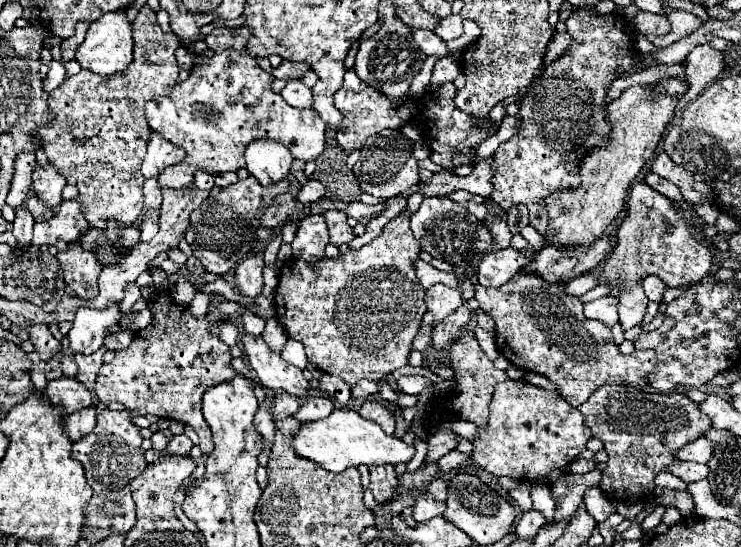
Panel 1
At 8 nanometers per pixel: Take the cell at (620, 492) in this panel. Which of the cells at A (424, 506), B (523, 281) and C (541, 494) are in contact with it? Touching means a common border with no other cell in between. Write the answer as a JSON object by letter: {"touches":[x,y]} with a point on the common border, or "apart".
{"A":"apart","B":{"touches":[602,386]},"C":"apart"}

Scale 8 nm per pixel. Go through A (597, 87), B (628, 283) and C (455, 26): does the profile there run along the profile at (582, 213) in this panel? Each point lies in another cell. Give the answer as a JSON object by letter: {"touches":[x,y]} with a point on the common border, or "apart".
{"A":{"touches":[579,172]},"B":{"touches":[628,195]},"C":"apart"}

